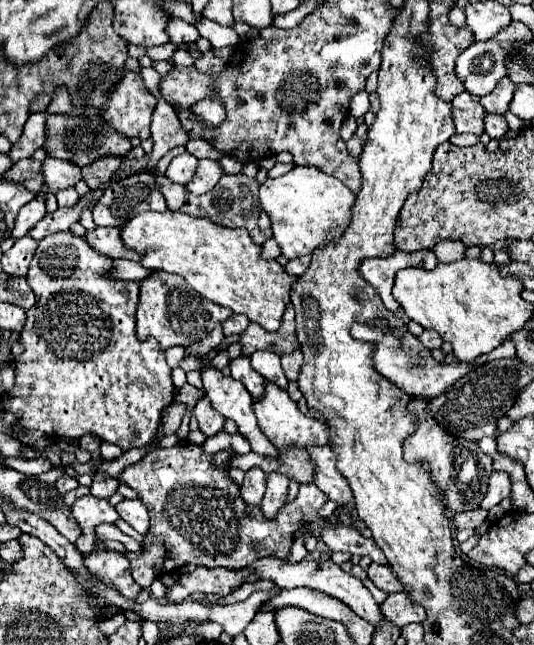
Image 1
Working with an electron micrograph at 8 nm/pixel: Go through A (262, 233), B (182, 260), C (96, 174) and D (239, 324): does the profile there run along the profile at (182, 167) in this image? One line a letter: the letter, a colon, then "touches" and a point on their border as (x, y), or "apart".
A: touches (172, 181)
B: apart
C: apart
D: apart

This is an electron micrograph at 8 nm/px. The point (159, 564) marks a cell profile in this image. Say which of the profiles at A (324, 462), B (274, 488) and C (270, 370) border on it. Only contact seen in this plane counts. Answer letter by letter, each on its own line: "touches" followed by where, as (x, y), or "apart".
A: touches (320, 490)
B: touches (268, 516)
C: apart

